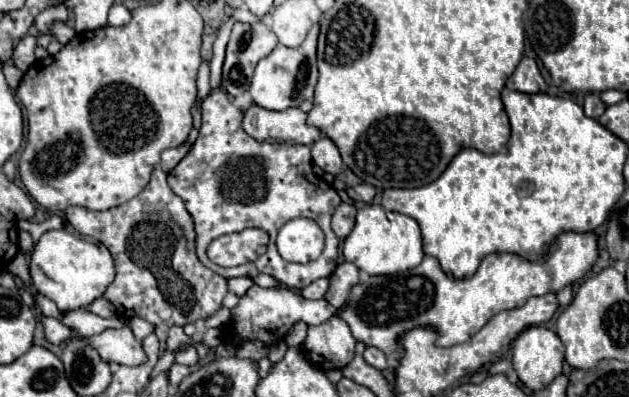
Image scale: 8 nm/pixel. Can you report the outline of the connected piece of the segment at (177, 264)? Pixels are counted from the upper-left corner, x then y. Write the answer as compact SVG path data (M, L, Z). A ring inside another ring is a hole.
M157 166L153 170L151 182L139 192L133 200L109 208L105 212L93 212L89 208L81 206L69 206L65 210L65 218L69 224L85 236L91 236L99 244L103 244L115 262L117 276L111 282L111 286L105 290L105 298L115 306L115 314L123 320L129 320L133 316L139 316L151 324L167 324L167 326L185 326L189 322L197 320L207 320L211 318L219 308L229 292L227 280L205 268L197 254L195 254L195 228L193 228L193 218L187 212L183 200L169 188L167 184L167 174Z

